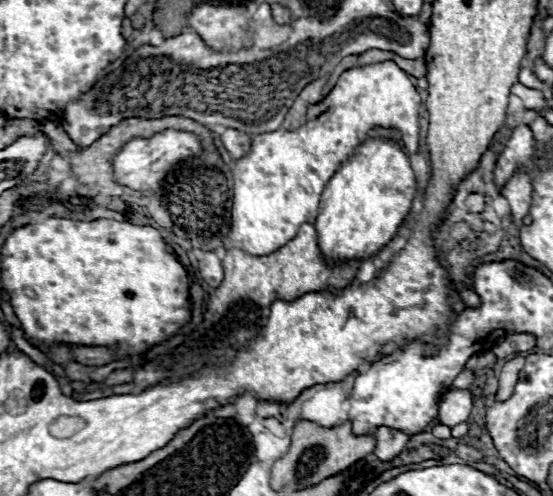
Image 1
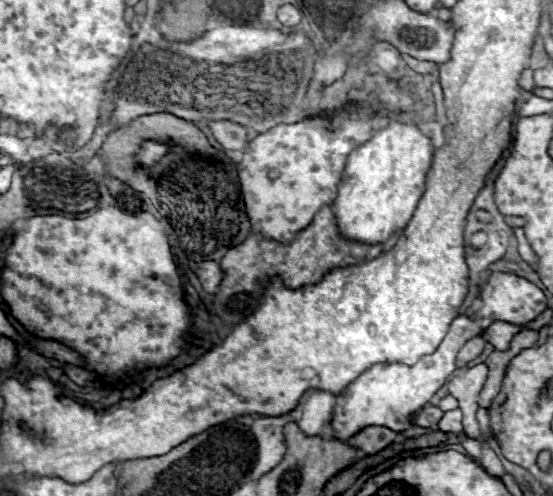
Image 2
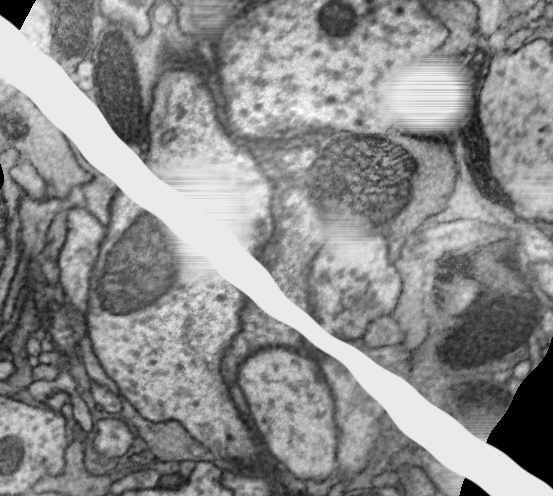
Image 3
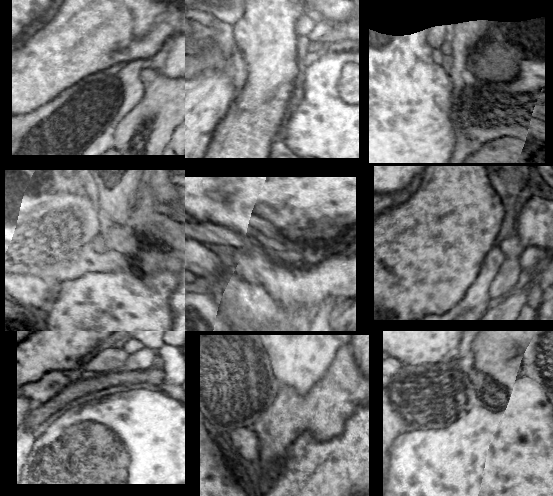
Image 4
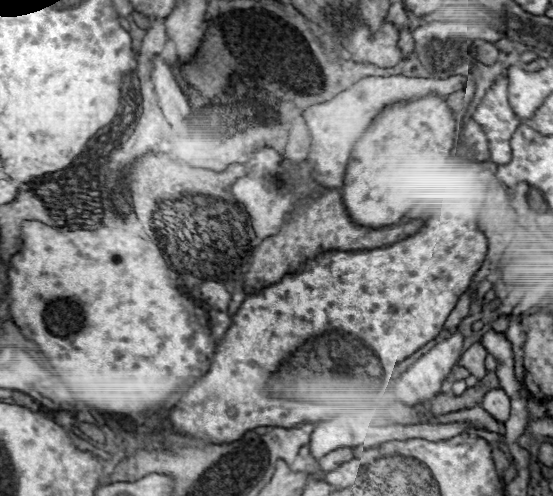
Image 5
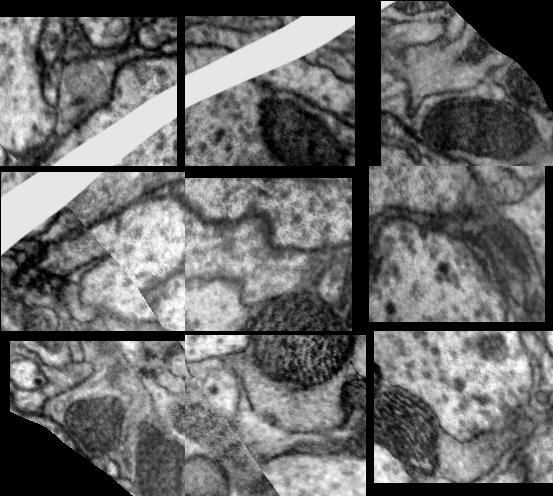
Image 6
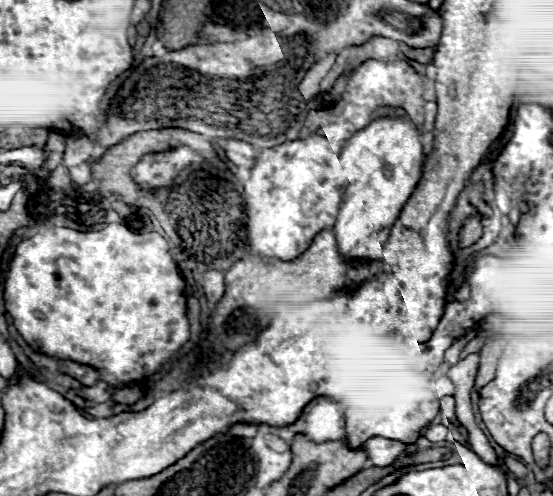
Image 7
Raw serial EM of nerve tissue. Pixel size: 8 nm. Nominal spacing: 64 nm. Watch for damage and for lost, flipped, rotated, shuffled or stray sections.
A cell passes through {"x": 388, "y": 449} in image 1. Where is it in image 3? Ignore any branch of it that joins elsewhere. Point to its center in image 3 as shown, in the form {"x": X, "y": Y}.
{"x": 55, "y": 238}

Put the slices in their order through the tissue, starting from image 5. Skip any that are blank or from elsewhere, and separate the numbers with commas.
5, 3, 6, 4, 2, 7, 1

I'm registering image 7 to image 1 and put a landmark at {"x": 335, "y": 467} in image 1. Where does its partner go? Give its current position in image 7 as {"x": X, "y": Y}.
{"x": 334, "y": 477}

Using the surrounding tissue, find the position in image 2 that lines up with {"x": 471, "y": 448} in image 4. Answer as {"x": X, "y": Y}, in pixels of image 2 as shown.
{"x": 102, "y": 245}

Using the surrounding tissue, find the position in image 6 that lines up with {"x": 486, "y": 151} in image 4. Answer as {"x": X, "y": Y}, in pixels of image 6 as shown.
{"x": 292, "y": 428}

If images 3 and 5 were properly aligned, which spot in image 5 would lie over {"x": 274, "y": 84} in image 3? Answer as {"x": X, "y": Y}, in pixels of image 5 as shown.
{"x": 147, "y": 343}

